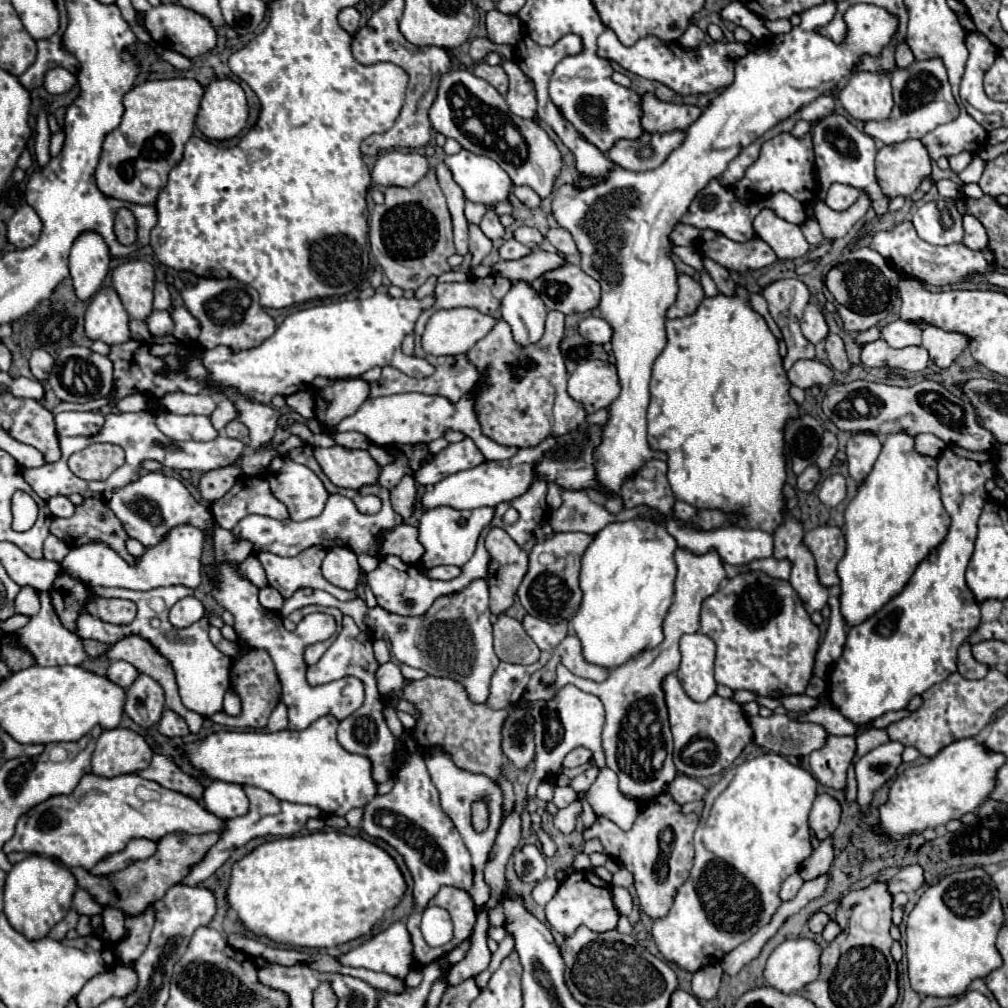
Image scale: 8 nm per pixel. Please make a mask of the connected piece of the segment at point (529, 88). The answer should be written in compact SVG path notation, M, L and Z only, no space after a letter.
M502 61L502 67L510 79L510 89L506 95L506 103L518 117L534 119L536 117L536 97L534 85L524 77L520 67L514 61Z

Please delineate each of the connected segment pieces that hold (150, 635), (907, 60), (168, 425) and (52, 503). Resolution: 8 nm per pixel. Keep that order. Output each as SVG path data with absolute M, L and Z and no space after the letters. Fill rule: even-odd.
M98 587L96 589L98 595L102 597L120 597L120 599L130 599L136 603L138 607L138 615L132 621L132 625L126 627L126 633L114 633L114 625L82 625L78 621L78 635L86 637L86 639L98 639L102 643L116 643L120 641L124 635L140 635L144 639L148 639L174 667L176 673L176 681L178 681L178 689L180 689L180 697L182 703L190 709L200 713L204 719L210 719L214 713L222 711L222 699L224 693L228 691L228 669L230 669L230 657L226 657L222 651L218 651L210 637L208 637L208 619L202 617L198 623L186 627L186 629L178 629L168 621L168 609L178 601L184 599L188 595L194 595L192 589L188 587L160 587L160 589L152 589L152 591L130 591L130 589L110 589L110 587ZM152 597L162 597L166 601L166 611L162 613L154 613L148 607L148 601Z
M900 43L898 49L896 49L896 67L898 67L898 69L908 69L912 63L914 63L912 51L908 49L906 43Z
M158 413L156 415L158 429L176 439L176 441L210 441L218 437L218 431L212 427L208 417L202 415L174 415L174 413Z
M56 495L48 501L48 507L52 511L54 517L70 517L74 513L74 505L64 497L64 495Z

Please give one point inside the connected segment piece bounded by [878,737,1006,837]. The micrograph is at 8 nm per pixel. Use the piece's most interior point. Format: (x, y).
(960, 778)

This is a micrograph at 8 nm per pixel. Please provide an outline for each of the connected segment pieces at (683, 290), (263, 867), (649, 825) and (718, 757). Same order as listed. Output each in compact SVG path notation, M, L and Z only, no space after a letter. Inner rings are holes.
M680 275L678 277L678 297L676 301L668 307L666 317L668 319L676 319L676 317L686 317L690 313L696 311L696 307L700 305L700 301L704 299L704 291L702 285L692 279L690 275Z
M318 831L318 833L308 833L308 835L300 835L300 837L284 837L284 839L274 839L268 843L262 843L260 847L256 847L250 855L246 855L244 859L240 859L238 863L232 865L232 881L228 887L228 905L230 909L234 909L240 917L240 921L256 935L264 935L276 943L288 943L288 945L298 945L298 947L310 947L310 949L322 949L322 947L334 947L334 945L342 945L348 943L352 939L364 937L368 935L382 919L384 913L388 909L394 909L402 895L406 893L406 881L396 865L396 861L376 843L366 841L362 837L352 837L352 835L344 835L338 831Z
M660 793L652 799L652 803L648 803L638 813L636 823L630 831L622 831L608 817L596 817L594 825L584 829L584 839L586 841L600 839L606 855L620 861L620 865L626 867L634 875L634 887L636 887L642 911L648 917L658 919L658 917L668 915L668 911L674 903L674 897L676 897L676 889L686 881L686 877L692 869L692 859L694 859L692 837L694 837L696 827L698 827L698 815L696 813L684 815L680 811L680 805L670 797L670 793ZM664 829L672 829L672 835L674 835L674 839L672 839L672 863L670 863L672 867L666 867L672 871L658 871L658 869L664 869L660 865L666 865L666 863L656 863L660 859L660 833ZM664 873L666 873L668 881L660 881L660 875L664 877ZM670 877L672 877L672 881L670 881Z
M674 673L664 677L662 691L668 707L670 729L674 735L674 765L680 773L688 777L716 775L722 769L730 767L734 759L742 753L742 749L752 741L752 727L748 725L748 717L734 699L712 695L710 701L696 703L684 693Z

